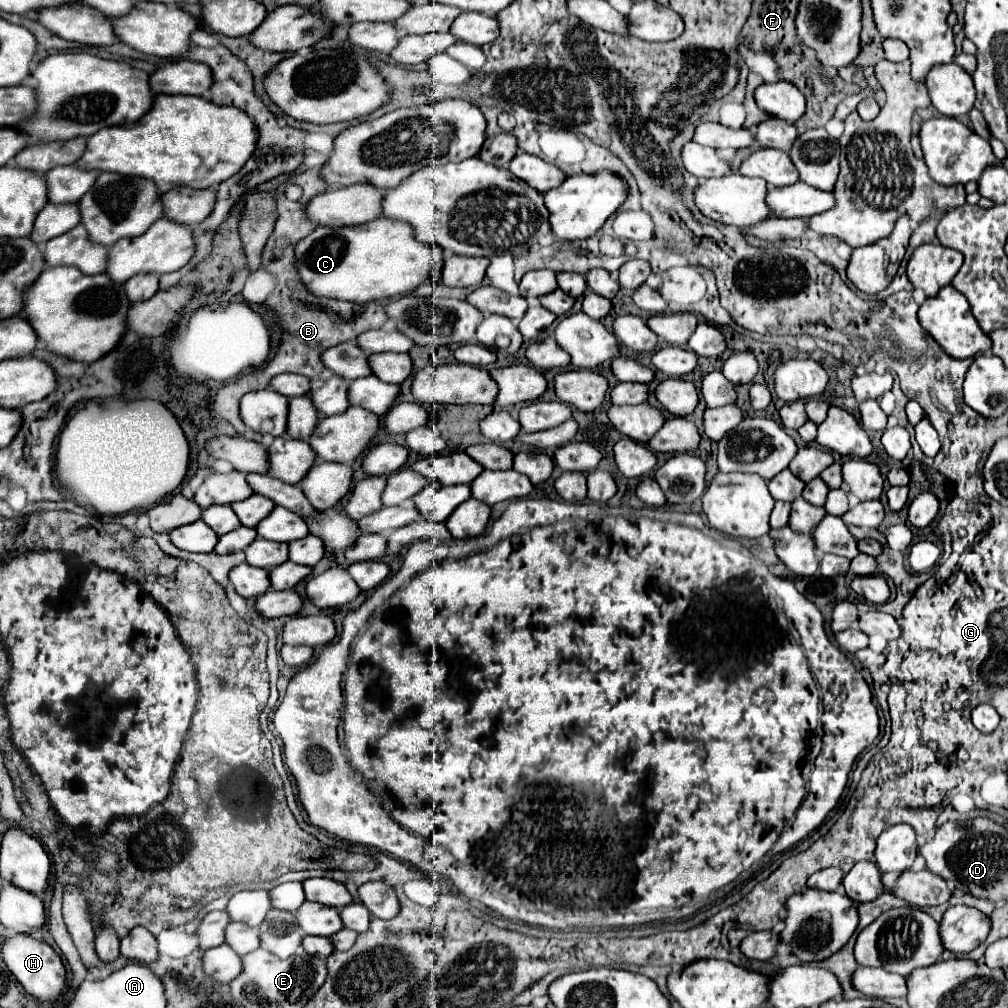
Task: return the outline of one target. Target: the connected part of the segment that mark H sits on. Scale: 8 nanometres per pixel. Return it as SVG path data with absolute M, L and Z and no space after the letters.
M11 936L1 946L3 960L7 968L13 972L13 976L21 982L27 994L31 994L37 1002L55 1002L65 988L65 966L59 958L59 954L45 942L39 942L31 936Z

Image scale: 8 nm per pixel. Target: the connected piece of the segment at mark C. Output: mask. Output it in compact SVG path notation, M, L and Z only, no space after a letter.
M385 216L361 226L343 226L343 228L317 226L307 238L303 238L297 244L295 256L299 276L307 284L309 292L313 292L315 296L347 300L355 304L367 304L373 300L411 294L427 278L431 278L437 284L439 270L443 268L443 252L439 248L417 242L409 224L403 224L403 220L385 220Z

